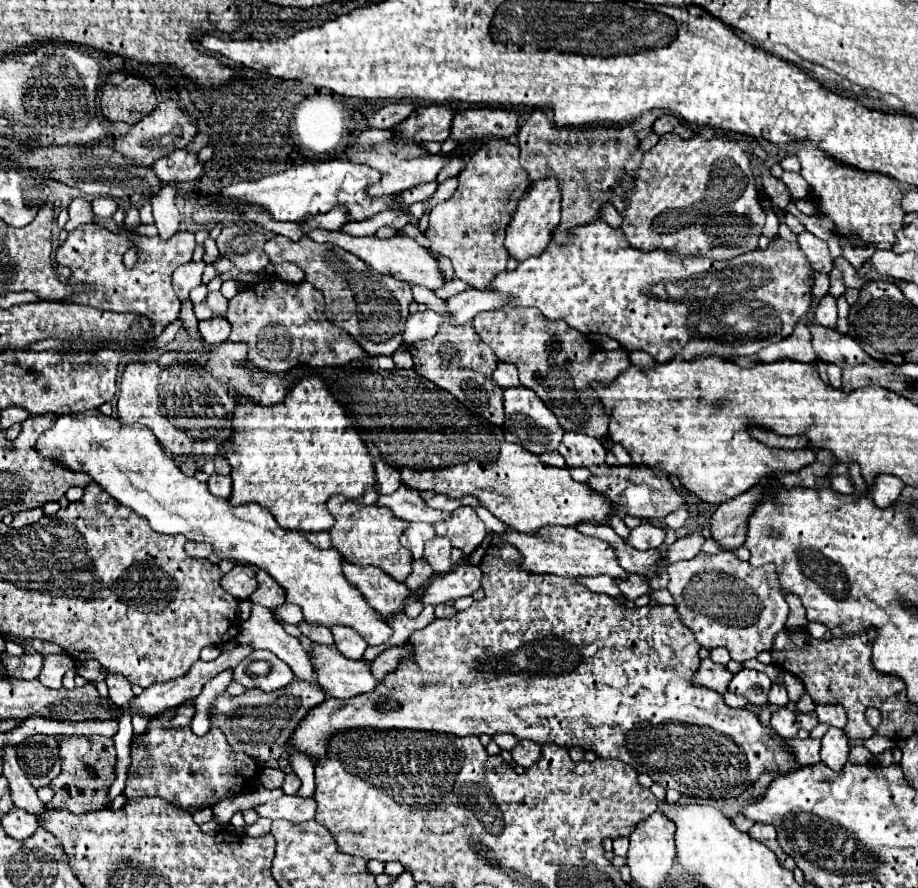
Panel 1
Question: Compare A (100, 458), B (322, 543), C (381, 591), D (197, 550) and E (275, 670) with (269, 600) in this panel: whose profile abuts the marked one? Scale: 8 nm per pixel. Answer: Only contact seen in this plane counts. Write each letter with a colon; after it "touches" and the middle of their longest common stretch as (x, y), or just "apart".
A: touches (275, 580)
B: apart
C: apart
D: apart
E: apart

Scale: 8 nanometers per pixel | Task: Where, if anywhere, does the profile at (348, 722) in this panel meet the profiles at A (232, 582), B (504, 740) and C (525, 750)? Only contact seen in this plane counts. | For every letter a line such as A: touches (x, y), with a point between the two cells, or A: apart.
A: apart
B: touches (508, 733)
C: touches (531, 740)

